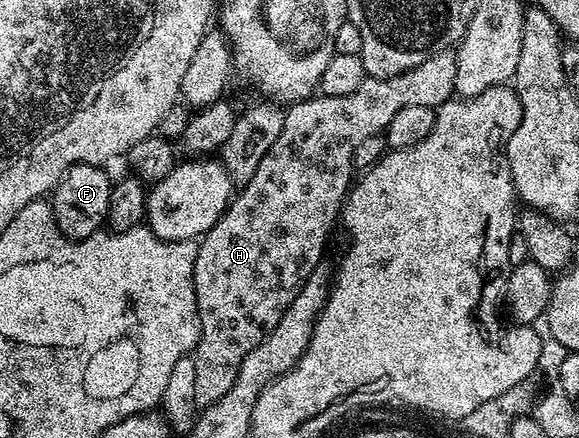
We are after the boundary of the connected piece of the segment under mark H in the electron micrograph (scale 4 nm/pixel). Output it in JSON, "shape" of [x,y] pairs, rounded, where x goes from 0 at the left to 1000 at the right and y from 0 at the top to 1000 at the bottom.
{"shape":[[[774,114],[756,119],[753,128],[734,132],[734,142],[727,142],[727,151],[710,155],[686,174],[674,174],[670,183],[636,174],[632,183],[623,187],[623,196],[617,196],[617,205],[610,205],[610,215],[589,215],[587,219],[546,215],[527,228],[508,231],[491,253],[485,306],[478,313],[478,324],[472,324],[472,333],[465,338],[465,352],[458,352],[458,361],[451,361],[451,379],[444,379],[444,390],[434,400],[430,416],[418,422],[415,438],[420,441],[415,447],[411,441],[401,454],[392,470],[390,484],[385,486],[385,495],[342,550],[340,589],[333,598],[333,653],[340,671],[347,763],[344,765],[344,779],[337,785],[333,829],[339,836],[335,879],[339,884],[339,918],[344,927],[375,918],[375,909],[385,906],[396,893],[396,881],[402,881],[402,872],[409,872],[409,845],[416,845],[416,826],[423,817],[423,808],[430,808],[430,799],[442,795],[465,763],[465,753],[472,753],[472,744],[478,744],[478,735],[485,735],[485,717],[492,717],[492,708],[499,708],[499,689],[506,689],[506,680],[513,680],[513,671],[520,662],[520,653],[527,653],[534,626],[541,626],[541,616],[549,603],[560,600],[558,573],[565,566],[565,546],[572,539],[572,518],[582,511],[587,500],[589,477],[598,459],[603,422],[610,411],[610,400],[606,402],[606,393],[610,395],[608,365],[617,333],[629,324],[630,315],[639,315],[655,304],[667,304],[679,260],[686,260],[686,251],[699,251],[699,242],[741,242],[753,249],[758,240],[767,237],[770,228],[781,226],[788,217],[788,187],[789,142],[786,139],[786,119]]]}

